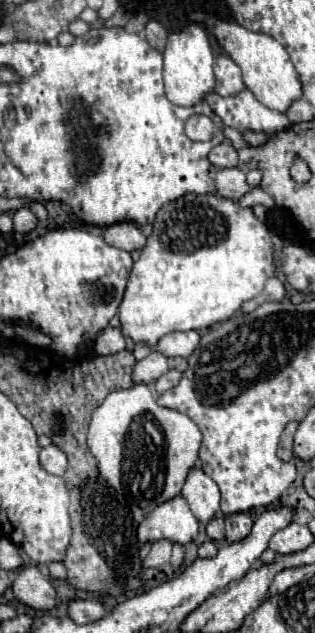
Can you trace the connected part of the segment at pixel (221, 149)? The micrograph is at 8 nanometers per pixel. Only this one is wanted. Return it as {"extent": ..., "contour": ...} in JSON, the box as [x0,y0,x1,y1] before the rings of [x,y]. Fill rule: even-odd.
{"extent":[209,144,237,168],"contour":[[[219,144],[209,152],[209,162],[221,168],[237,166],[237,150],[231,144]]]}

